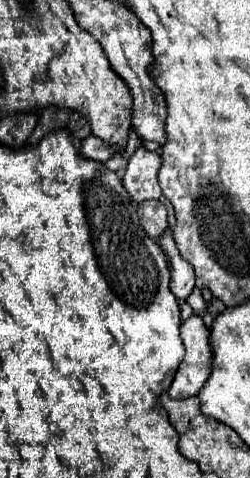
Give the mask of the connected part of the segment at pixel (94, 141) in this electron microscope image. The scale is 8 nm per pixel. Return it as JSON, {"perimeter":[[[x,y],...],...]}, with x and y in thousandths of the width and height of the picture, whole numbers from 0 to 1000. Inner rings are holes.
{"perimeter":[[[356,282],[324,295],[324,316],[316,324],[332,333],[364,333],[364,337],[428,337],[444,333],[444,303],[428,303],[420,295],[404,295],[396,287],[380,282]]]}

